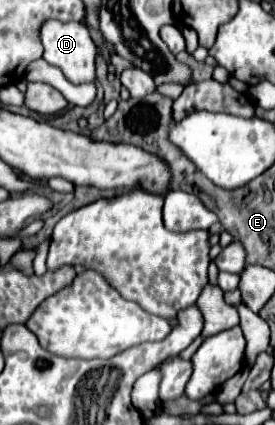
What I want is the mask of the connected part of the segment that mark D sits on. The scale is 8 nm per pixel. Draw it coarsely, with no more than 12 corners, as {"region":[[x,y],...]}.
{"region":[[79,22],[41,28],[43,60],[73,84],[95,80],[97,48]]}

